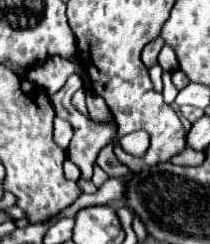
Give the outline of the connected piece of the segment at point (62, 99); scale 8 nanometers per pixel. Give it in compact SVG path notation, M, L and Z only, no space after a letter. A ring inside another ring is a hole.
M70 75L66 81L66 87L54 95L52 105L56 115L66 119L74 129L74 135L66 149L68 159L80 167L82 177L90 179L92 165L96 163L96 155L106 143L110 143L110 139L114 137L114 129L110 125L108 127L98 125L90 117L84 117L80 111L74 109L74 105L70 103L70 97L80 87L82 87L82 79L78 75Z

